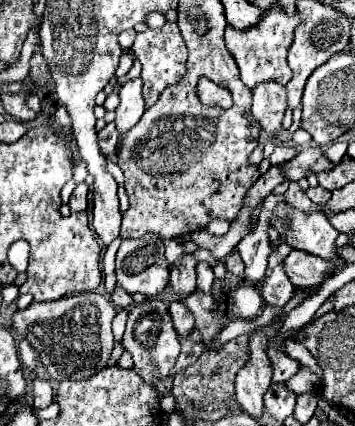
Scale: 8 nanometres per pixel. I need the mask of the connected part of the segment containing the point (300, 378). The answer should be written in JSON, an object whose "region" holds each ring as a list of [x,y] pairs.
{"region":[[[302,366],[298,373],[286,381],[286,386],[296,394],[315,392],[318,378],[309,367]]]}

